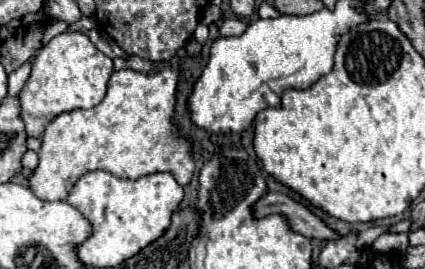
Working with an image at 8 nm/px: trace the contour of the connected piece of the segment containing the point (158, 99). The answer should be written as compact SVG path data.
M165 67L159 73L143 75L131 69L113 71L105 99L93 107L93 109L75 109L57 115L43 131L41 135L41 149L37 151L39 165L29 175L29 187L31 191L45 201L63 201L67 199L67 193L71 185L87 171L103 169L113 173L121 179L139 179L149 173L157 171L171 171L179 185L187 185L193 175L193 159L191 159L191 147L185 137L181 137L171 123L173 119L173 105L175 105L175 89L177 89L177 77L179 67Z

